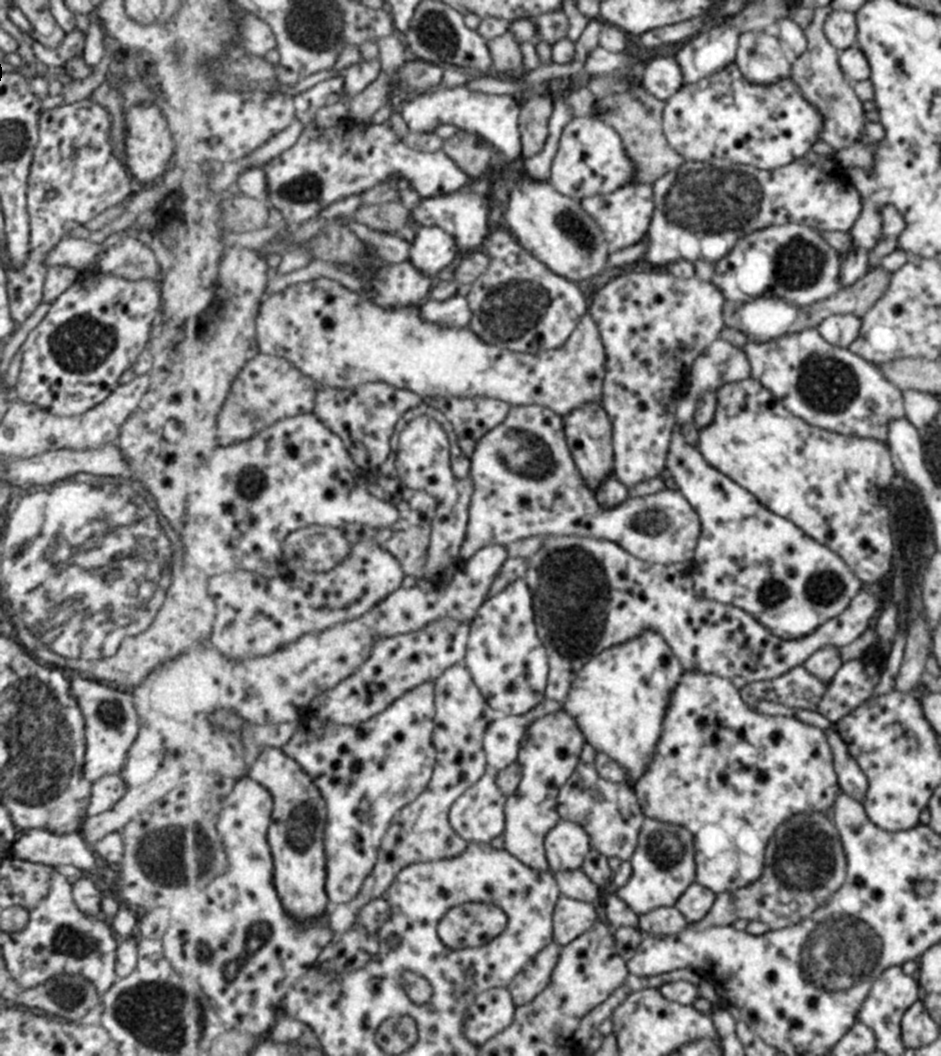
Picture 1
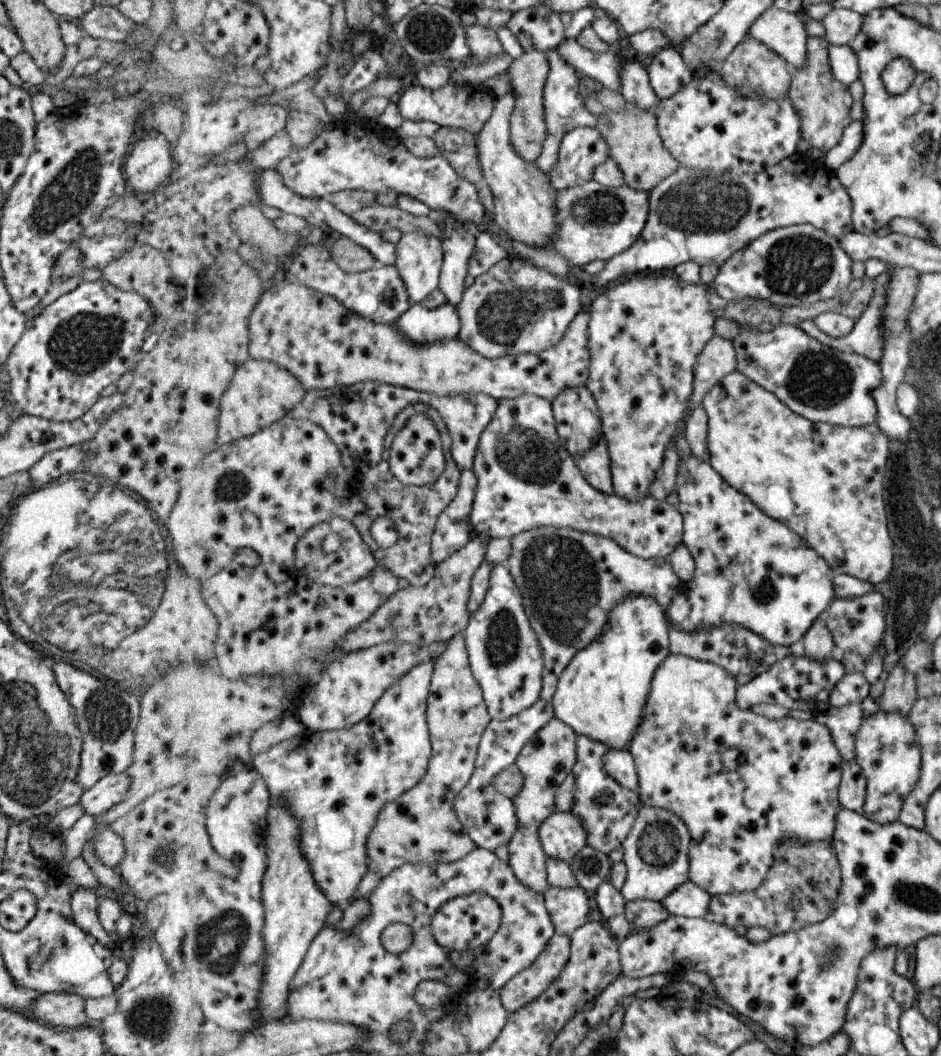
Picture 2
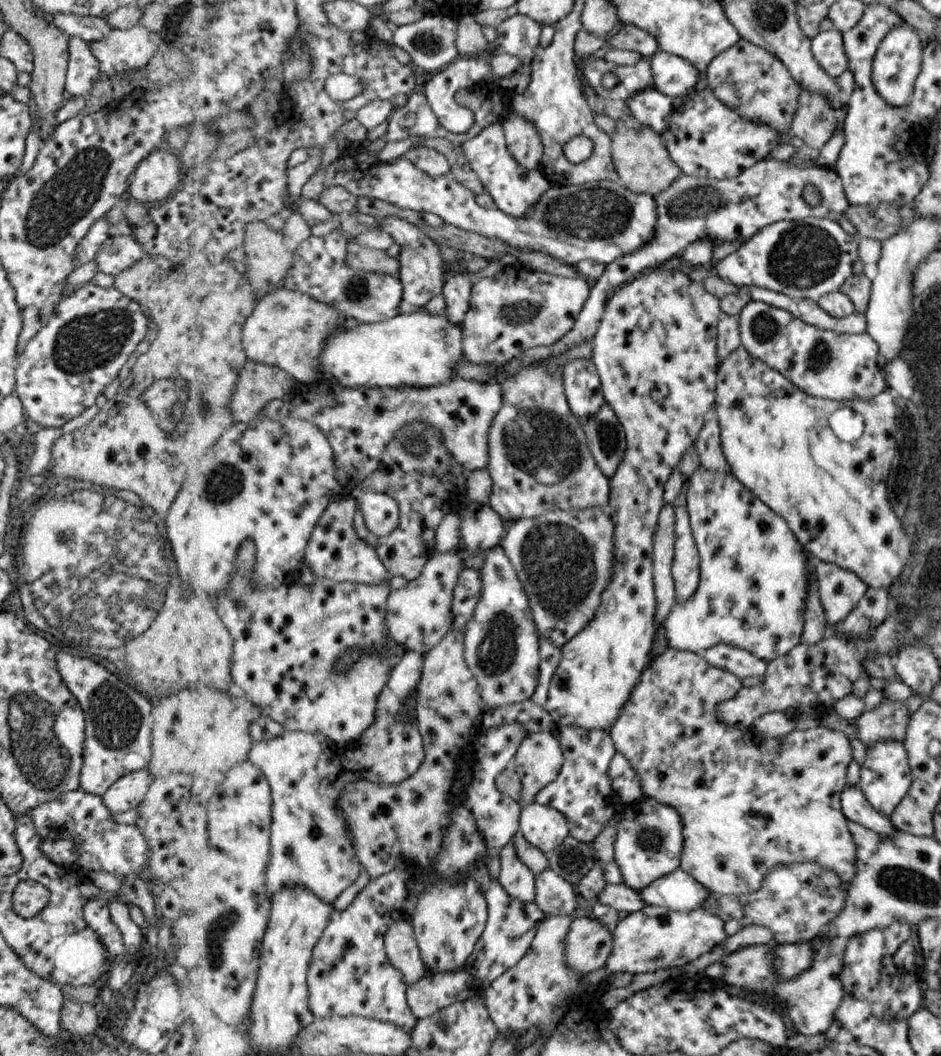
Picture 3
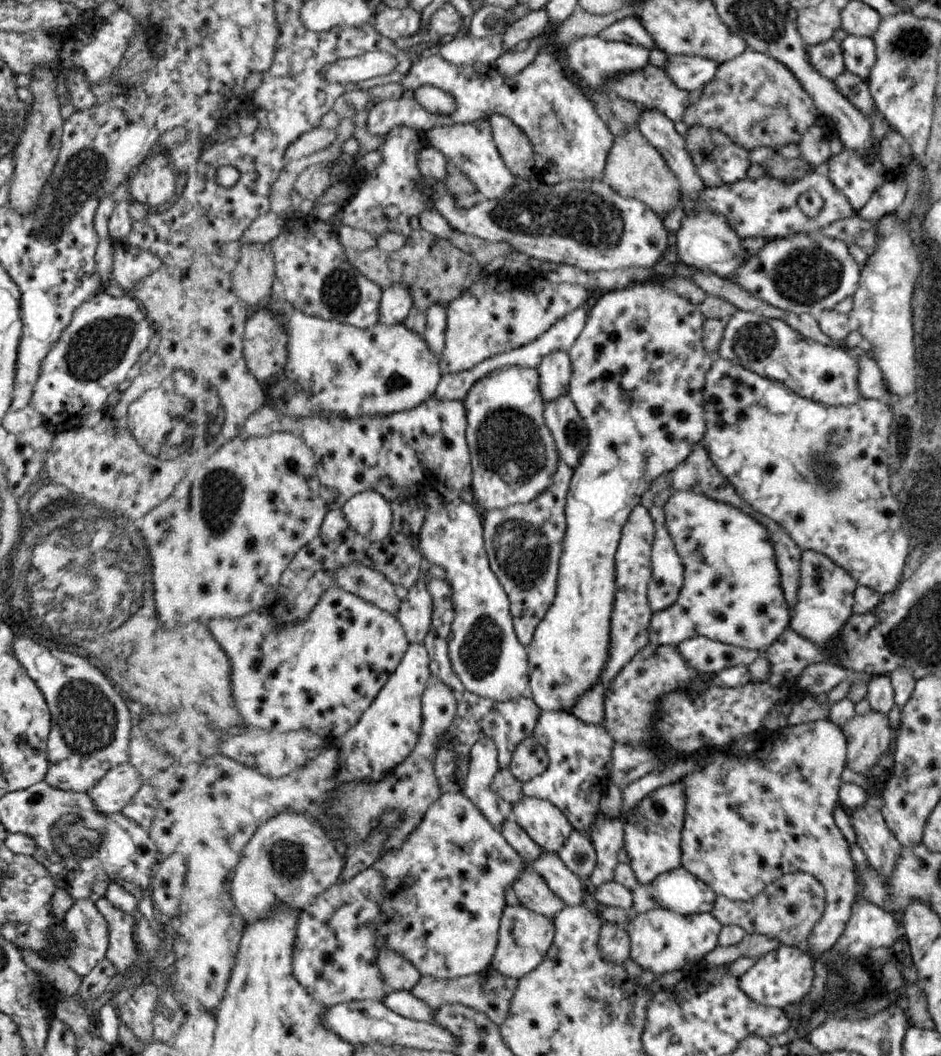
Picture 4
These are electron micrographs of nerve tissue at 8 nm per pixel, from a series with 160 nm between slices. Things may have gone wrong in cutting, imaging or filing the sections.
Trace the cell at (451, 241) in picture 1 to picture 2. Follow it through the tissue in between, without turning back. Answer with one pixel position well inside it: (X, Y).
(420, 257)

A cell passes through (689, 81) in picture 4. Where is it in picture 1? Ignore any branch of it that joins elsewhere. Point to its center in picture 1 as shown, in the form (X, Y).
(663, 76)

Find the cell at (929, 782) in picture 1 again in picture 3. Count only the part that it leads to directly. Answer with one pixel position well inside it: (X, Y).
(884, 778)

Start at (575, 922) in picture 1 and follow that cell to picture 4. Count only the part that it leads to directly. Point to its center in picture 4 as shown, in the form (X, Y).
(565, 883)

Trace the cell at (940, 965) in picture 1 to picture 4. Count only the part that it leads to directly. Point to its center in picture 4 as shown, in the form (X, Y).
(922, 926)

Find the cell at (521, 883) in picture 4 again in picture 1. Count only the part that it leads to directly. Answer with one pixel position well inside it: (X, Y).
(551, 754)

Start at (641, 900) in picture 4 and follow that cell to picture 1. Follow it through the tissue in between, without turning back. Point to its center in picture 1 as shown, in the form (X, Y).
(698, 902)

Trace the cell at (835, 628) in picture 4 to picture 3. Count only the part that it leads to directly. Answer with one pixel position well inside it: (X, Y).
(840, 592)

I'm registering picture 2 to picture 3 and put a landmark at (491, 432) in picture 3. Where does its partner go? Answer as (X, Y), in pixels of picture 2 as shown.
(476, 440)

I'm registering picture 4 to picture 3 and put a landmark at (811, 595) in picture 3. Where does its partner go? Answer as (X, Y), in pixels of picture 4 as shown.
(805, 588)

